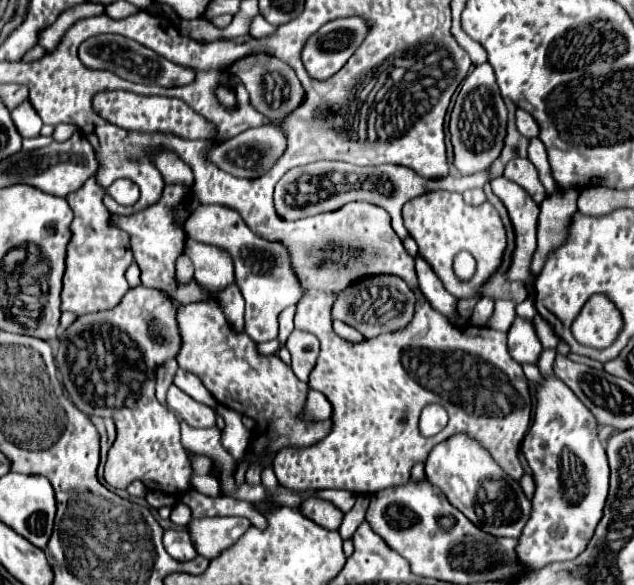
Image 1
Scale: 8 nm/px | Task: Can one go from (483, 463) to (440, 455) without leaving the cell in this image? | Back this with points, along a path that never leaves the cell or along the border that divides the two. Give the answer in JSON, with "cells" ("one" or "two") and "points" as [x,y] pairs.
{"cells":"one","points":[[464,470]]}

